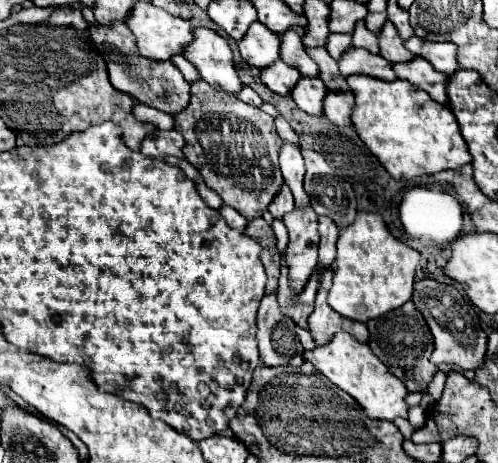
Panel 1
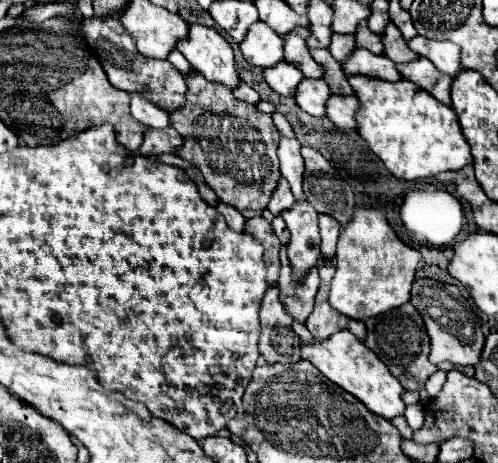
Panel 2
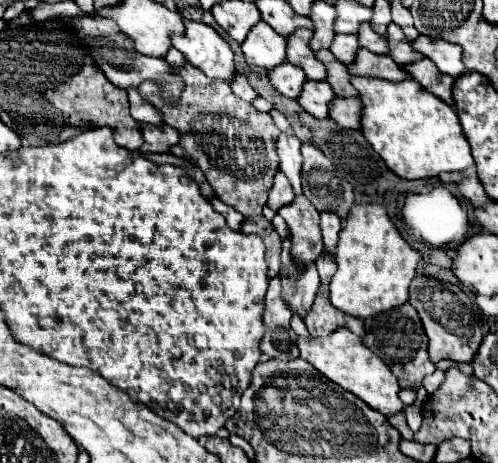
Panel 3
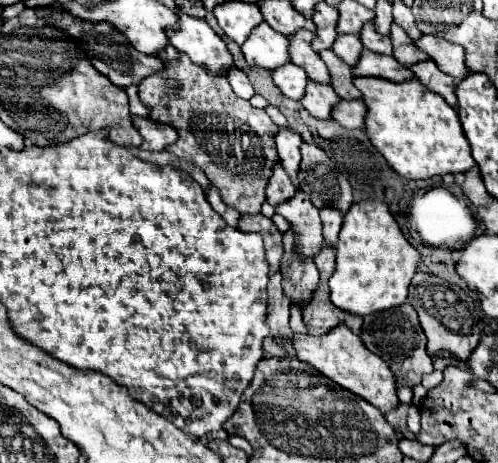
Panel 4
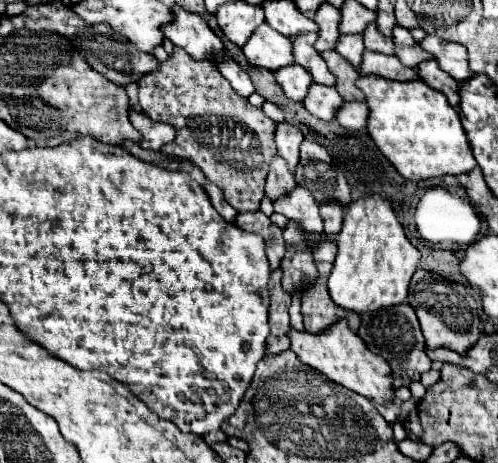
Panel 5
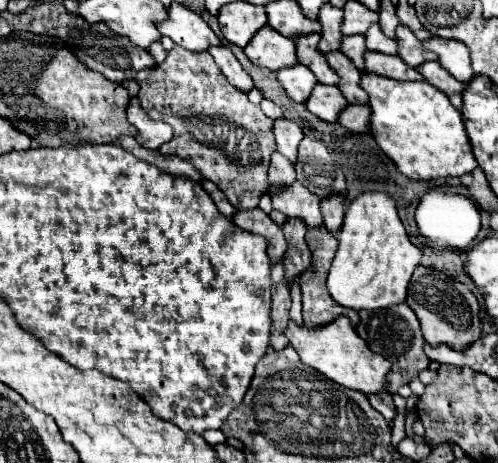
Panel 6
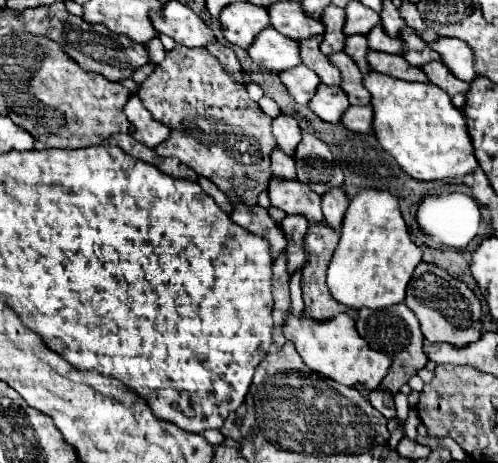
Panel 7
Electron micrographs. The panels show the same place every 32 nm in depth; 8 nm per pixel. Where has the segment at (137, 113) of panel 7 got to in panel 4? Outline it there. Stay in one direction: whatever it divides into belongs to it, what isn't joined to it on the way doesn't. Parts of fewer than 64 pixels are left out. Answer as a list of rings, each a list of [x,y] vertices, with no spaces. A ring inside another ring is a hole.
[[[132,116],[132,122],[136,126],[136,130],[142,134],[144,142],[140,148],[144,150],[162,150],[164,146],[176,142],[178,134],[172,126],[160,124],[160,122],[152,122],[150,118],[140,118],[140,116]]]

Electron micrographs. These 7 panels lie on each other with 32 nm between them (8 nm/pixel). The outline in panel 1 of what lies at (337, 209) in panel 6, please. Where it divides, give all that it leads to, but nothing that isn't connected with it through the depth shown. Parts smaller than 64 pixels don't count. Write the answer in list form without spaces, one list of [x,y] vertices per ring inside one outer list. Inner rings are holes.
[[[326,216],[318,218],[318,230],[320,230],[320,256],[318,256],[318,272],[320,272],[322,268],[330,268],[336,258],[336,240],[340,230]]]

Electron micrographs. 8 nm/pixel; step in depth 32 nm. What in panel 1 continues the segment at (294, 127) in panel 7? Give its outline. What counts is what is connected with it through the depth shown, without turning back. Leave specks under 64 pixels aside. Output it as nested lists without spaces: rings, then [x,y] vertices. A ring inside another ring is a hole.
[[[284,142],[280,148],[280,170],[284,176],[284,182],[290,186],[292,196],[296,200],[296,206],[306,206],[308,196],[302,188],[304,178],[304,158],[300,154],[300,146],[294,142]]]

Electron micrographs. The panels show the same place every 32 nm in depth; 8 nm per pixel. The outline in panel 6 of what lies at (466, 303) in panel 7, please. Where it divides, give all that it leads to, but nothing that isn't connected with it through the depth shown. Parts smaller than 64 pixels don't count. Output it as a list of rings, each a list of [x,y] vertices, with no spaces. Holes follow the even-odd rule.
[[[418,266],[410,286],[408,286],[408,298],[406,304],[414,310],[414,314],[420,320],[422,334],[426,342],[430,344],[448,344],[454,350],[464,350],[472,342],[480,338],[480,304],[478,298],[462,284],[450,278],[448,274],[430,268],[430,266]]]

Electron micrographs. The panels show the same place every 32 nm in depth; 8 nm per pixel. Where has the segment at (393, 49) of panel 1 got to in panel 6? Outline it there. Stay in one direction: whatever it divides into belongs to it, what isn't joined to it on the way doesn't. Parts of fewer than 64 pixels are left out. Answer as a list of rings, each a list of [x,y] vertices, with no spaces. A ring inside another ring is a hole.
[[[400,26],[400,28],[396,30],[396,40],[398,40],[398,46],[400,46],[400,50],[398,50],[400,58],[402,58],[406,64],[410,64],[412,68],[418,68],[420,64],[424,64],[424,62],[428,62],[428,60],[436,60],[436,54],[434,54],[434,52],[428,52],[428,50],[422,46],[422,42],[412,34],[410,28]]]

